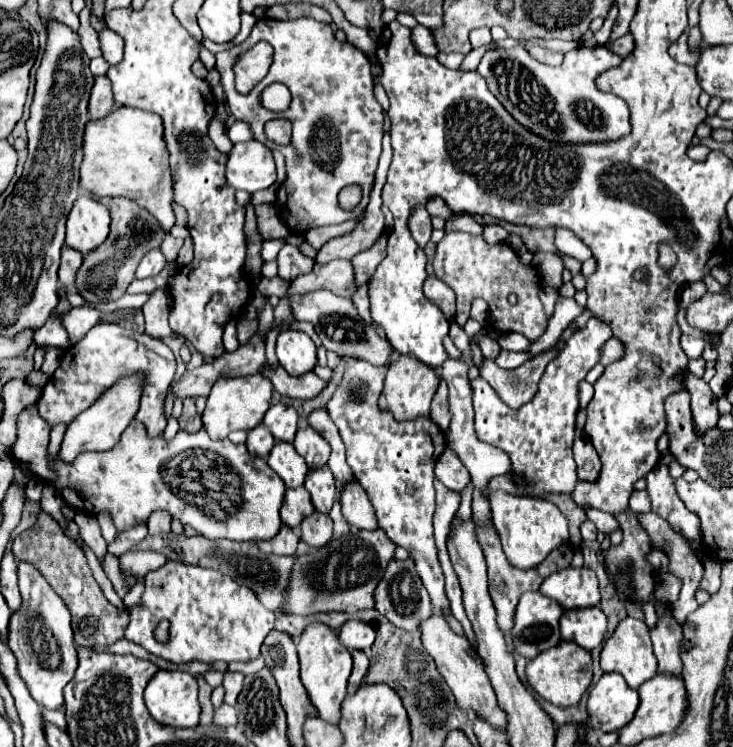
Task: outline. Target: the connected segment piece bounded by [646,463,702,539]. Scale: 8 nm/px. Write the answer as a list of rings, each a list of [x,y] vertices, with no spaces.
[[[656,465],[652,473],[646,475],[648,481],[648,495],[652,499],[652,511],[664,517],[678,533],[682,533],[688,539],[698,539],[702,529],[700,529],[700,519],[696,513],[690,513],[676,495],[676,489],[672,487],[672,477],[668,475],[666,465]]]

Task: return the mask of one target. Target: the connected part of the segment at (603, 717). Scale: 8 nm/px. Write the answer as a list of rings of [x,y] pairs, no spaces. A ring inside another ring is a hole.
[[[604,673],[590,691],[590,727],[600,731],[620,731],[638,709],[638,693],[632,691],[620,673]]]

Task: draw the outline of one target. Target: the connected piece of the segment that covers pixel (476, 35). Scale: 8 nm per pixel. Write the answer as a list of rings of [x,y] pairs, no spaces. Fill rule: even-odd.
[[[480,27],[480,29],[470,31],[470,45],[472,45],[472,47],[486,45],[488,41],[492,41],[492,37],[490,37],[490,29],[488,29],[488,27]]]

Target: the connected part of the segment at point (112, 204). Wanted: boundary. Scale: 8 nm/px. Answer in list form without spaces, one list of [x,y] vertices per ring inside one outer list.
[[[102,197],[98,201],[110,209],[112,225],[106,241],[84,257],[76,273],[76,291],[84,297],[86,303],[110,303],[120,299],[126,293],[128,285],[134,281],[136,267],[144,257],[144,253],[148,249],[160,247],[164,237],[164,231],[156,225],[156,219],[146,209],[134,207],[132,201],[110,197]]]

